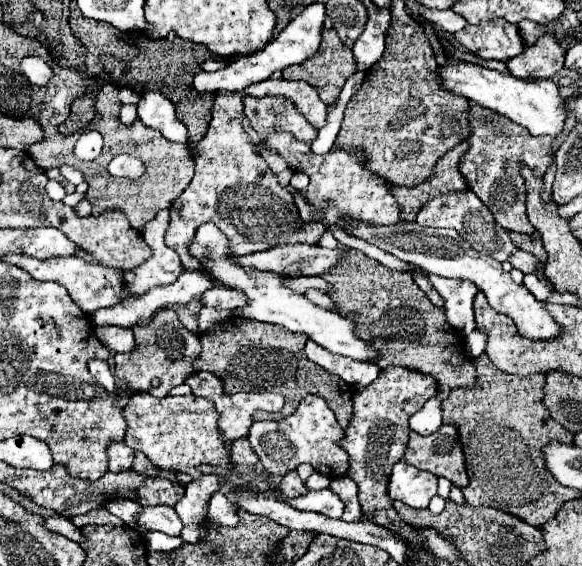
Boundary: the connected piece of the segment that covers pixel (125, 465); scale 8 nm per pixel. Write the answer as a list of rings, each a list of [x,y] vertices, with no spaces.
[[[112,442],[108,444],[108,470],[110,472],[122,472],[130,470],[132,466],[132,448],[128,448],[124,442]]]

